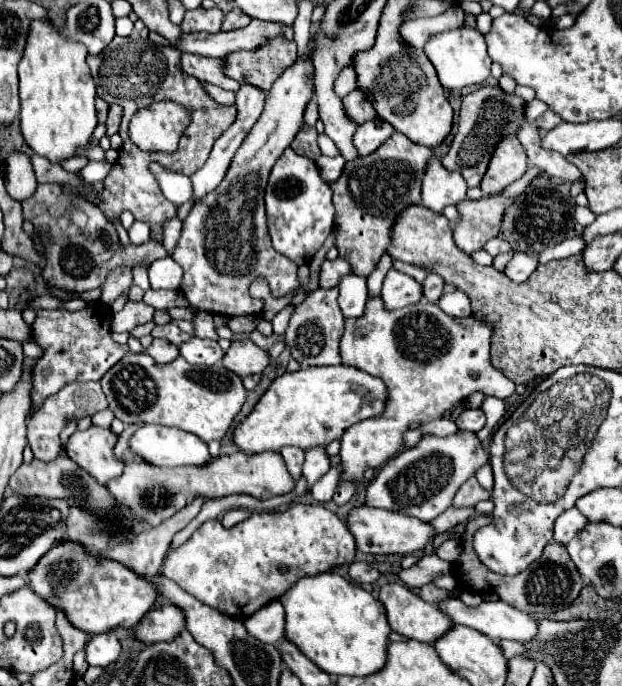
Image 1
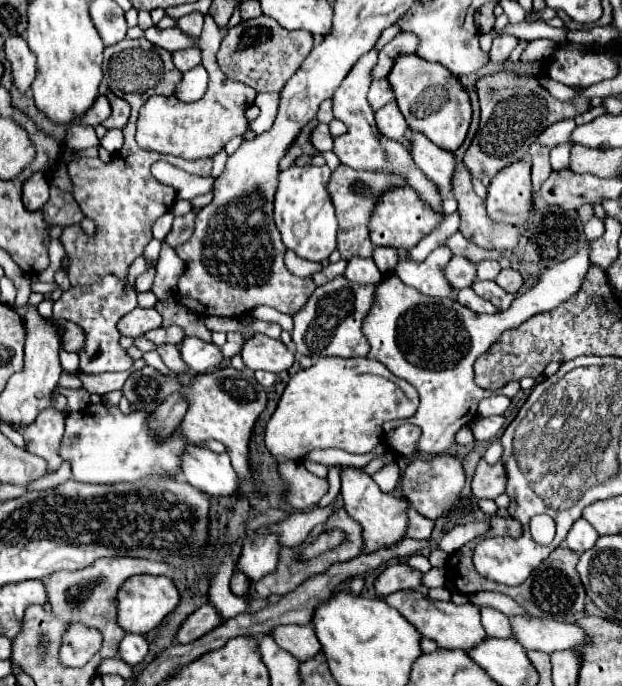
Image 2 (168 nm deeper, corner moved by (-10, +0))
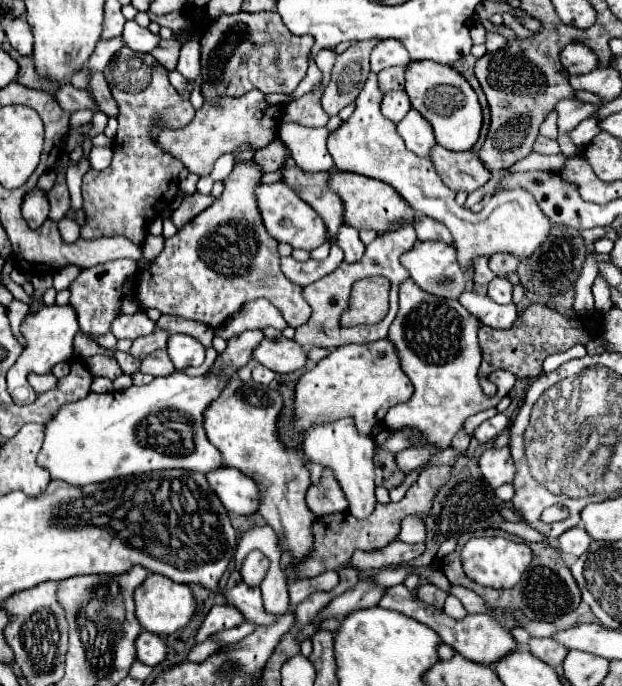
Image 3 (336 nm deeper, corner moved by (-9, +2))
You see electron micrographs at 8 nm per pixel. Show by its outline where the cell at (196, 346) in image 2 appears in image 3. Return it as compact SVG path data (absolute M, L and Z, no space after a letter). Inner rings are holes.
M171 334L167 342L167 354L177 370L187 366L201 366L205 360L205 348L201 342L187 334Z

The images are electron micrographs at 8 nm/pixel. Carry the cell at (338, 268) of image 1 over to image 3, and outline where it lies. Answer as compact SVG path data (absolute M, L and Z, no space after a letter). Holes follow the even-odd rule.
M333 244L327 260L323 260L323 262L317 262L317 260L297 262L293 256L287 256L287 258L281 258L281 270L293 284L309 286L309 284L317 282L319 278L323 278L325 274L331 274L341 262L343 262L343 250L337 244Z

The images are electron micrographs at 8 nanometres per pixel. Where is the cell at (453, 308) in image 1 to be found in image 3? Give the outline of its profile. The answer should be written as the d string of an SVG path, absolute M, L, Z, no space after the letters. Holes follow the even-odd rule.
M465 290L459 298L459 302L485 326L495 328L495 330L507 330L509 326L513 326L513 322L517 320L517 308L515 304L507 304L501 306L497 302L493 302L487 296L475 294L471 290Z

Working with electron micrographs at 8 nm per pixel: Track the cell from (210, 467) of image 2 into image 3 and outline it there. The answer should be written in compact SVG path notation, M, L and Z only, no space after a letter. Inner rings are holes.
M217 468L207 474L207 480L229 512L241 516L257 514L261 498L259 486L253 478L247 478L235 468Z

